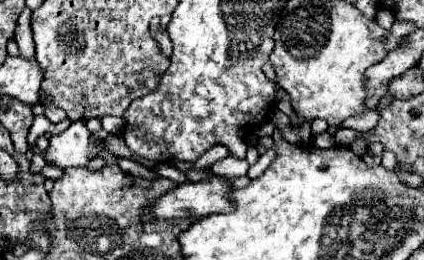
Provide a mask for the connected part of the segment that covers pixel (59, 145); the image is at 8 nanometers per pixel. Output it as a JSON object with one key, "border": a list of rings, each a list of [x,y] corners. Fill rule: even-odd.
{"border":[[[84,120],[72,122],[62,134],[50,138],[50,146],[46,148],[44,160],[58,168],[86,166],[90,162],[88,148],[96,144],[98,142],[90,140],[90,130],[86,128]]]}

